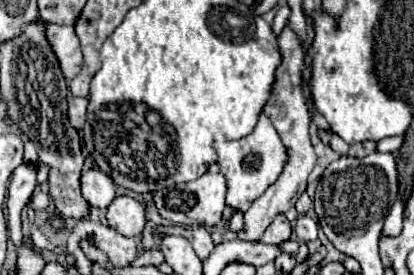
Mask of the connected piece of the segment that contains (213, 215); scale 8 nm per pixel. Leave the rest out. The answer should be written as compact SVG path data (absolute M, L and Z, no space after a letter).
M206 172L200 178L186 182L186 184L174 184L164 190L154 192L154 202L162 218L180 224L180 226L206 226L212 228L222 220L222 212L226 208L226 180L220 172Z

